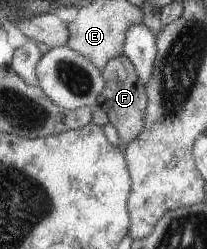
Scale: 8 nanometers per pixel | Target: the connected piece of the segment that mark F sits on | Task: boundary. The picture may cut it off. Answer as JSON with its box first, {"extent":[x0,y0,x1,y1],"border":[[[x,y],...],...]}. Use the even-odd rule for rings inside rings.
{"extent":[95,55,147,145],"border":[[[123,55],[108,60],[102,68],[101,76],[104,80],[103,90],[98,94],[95,105],[106,112],[108,122],[116,129],[120,141],[128,145],[142,130],[147,102],[145,86],[135,74],[134,66]]]}

